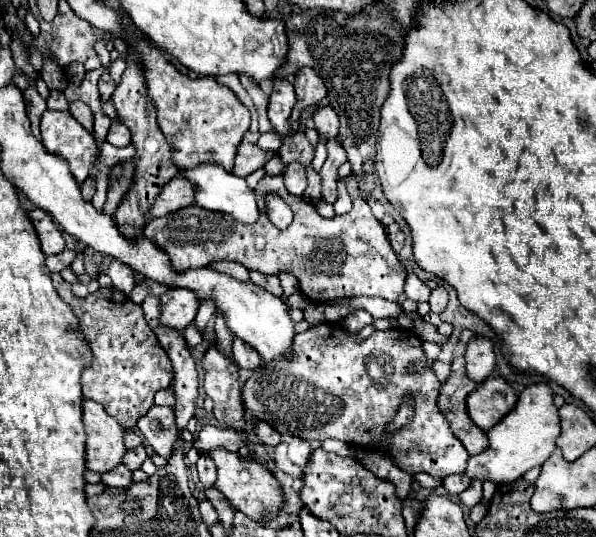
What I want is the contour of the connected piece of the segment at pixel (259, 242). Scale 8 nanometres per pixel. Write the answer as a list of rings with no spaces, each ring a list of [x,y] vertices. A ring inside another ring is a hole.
[[[266,174],[256,186],[256,192],[262,192],[262,216],[252,226],[238,224],[232,216],[222,212],[188,206],[162,218],[150,220],[144,228],[144,234],[150,238],[150,242],[154,242],[154,246],[170,254],[174,270],[208,266],[212,260],[232,260],[240,262],[248,270],[258,270],[262,274],[294,274],[300,282],[300,290],[314,302],[352,296],[380,296],[384,300],[398,302],[400,294],[404,292],[404,280],[408,272],[400,258],[394,254],[384,226],[374,218],[368,202],[360,196],[356,178],[350,174],[344,178],[344,184],[354,202],[354,208],[344,216],[322,218],[310,202],[288,194],[280,174]],[[264,194],[278,194],[292,208],[294,222],[286,230],[280,230],[270,222],[264,208]]]

